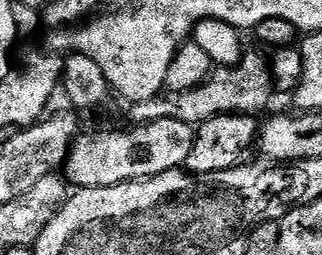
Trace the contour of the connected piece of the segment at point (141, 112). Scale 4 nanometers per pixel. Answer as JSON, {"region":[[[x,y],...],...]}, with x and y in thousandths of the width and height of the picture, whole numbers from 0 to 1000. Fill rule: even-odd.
{"region":[[[764,204],[748,239],[724,267],[677,267],[649,290],[643,314],[618,341],[565,365],[491,373],[429,396],[410,416],[413,490],[481,482],[494,467],[556,467],[602,498],[627,490],[643,467],[668,467],[708,443],[767,443],[811,451],[835,412],[835,392],[854,380],[848,290],[832,235],[823,239],[798,208]]]}

